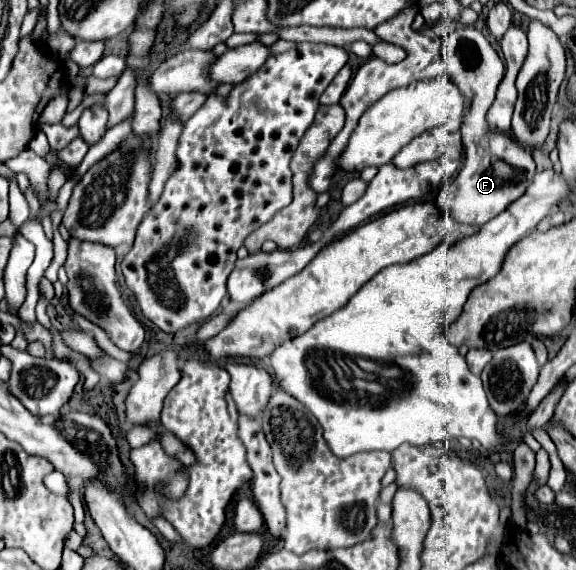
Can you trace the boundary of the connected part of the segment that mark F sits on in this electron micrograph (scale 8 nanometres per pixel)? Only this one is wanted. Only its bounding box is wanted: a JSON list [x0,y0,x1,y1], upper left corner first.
[436,25,536,225]

